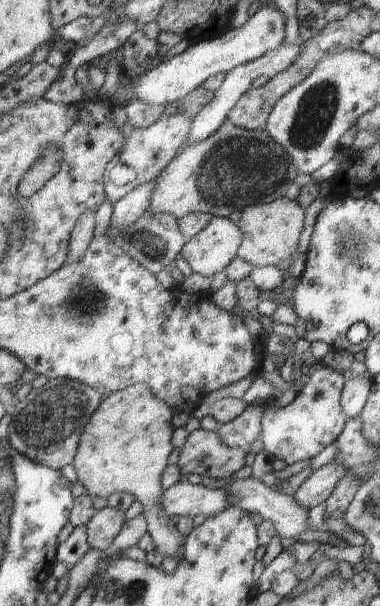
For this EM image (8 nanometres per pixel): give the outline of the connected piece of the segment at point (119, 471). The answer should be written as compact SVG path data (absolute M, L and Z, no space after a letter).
M135 384L107 395L82 433L78 454L72 465L77 479L91 496L108 498L117 492L134 493L143 507L155 549L163 557L182 555L181 562L184 559L185 536L179 531L177 523L171 525L162 506L162 495L165 494L162 477L175 449L175 429L171 425L175 412L155 397L147 384Z

